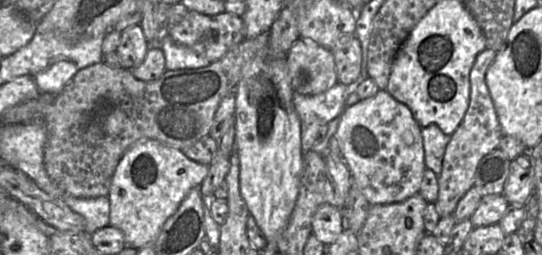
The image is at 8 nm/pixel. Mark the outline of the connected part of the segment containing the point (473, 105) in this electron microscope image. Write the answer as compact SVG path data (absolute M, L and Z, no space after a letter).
M486 48L478 54L470 72L470 101L465 116L451 135L447 144L443 165L438 176L438 198L436 209L441 217L453 215L460 199L475 184L475 174L481 159L497 149L504 133L498 121L487 83L486 73L496 57L497 51Z

